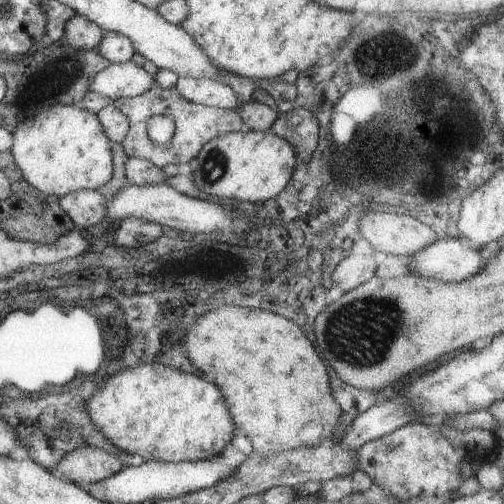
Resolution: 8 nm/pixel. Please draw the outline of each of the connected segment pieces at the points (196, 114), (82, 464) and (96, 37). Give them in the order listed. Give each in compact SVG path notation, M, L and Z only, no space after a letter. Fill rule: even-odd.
M146 61L143 66L154 78L155 83L150 86L144 94L135 97L120 97L112 104L123 112L129 120L130 126L126 138L121 142L123 149L129 157L138 157L152 162L157 167L164 168L168 164L184 164L190 162L198 156L200 149L214 137L222 136L229 132L238 132L248 130L244 126L244 121L240 118L237 110L221 109L218 107L207 107L198 103L190 102L182 98L175 86L170 89L164 89L156 82L156 73L159 68L150 61ZM156 114L170 116L176 125L174 136L164 144L156 144L148 138L148 120Z
M80 447L68 451L55 466L56 472L79 482L82 487L101 481L122 469L122 462L117 456L94 447Z
M74 15L65 26L67 43L77 49L96 49L106 32L84 15Z

